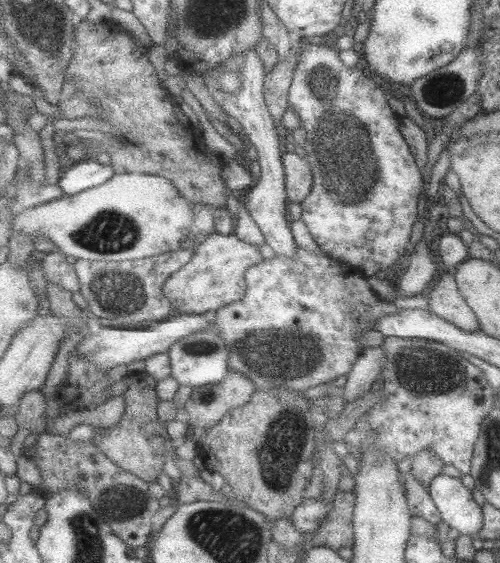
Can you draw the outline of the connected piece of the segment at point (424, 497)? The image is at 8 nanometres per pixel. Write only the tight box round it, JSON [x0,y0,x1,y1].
[406,475,444,525]

